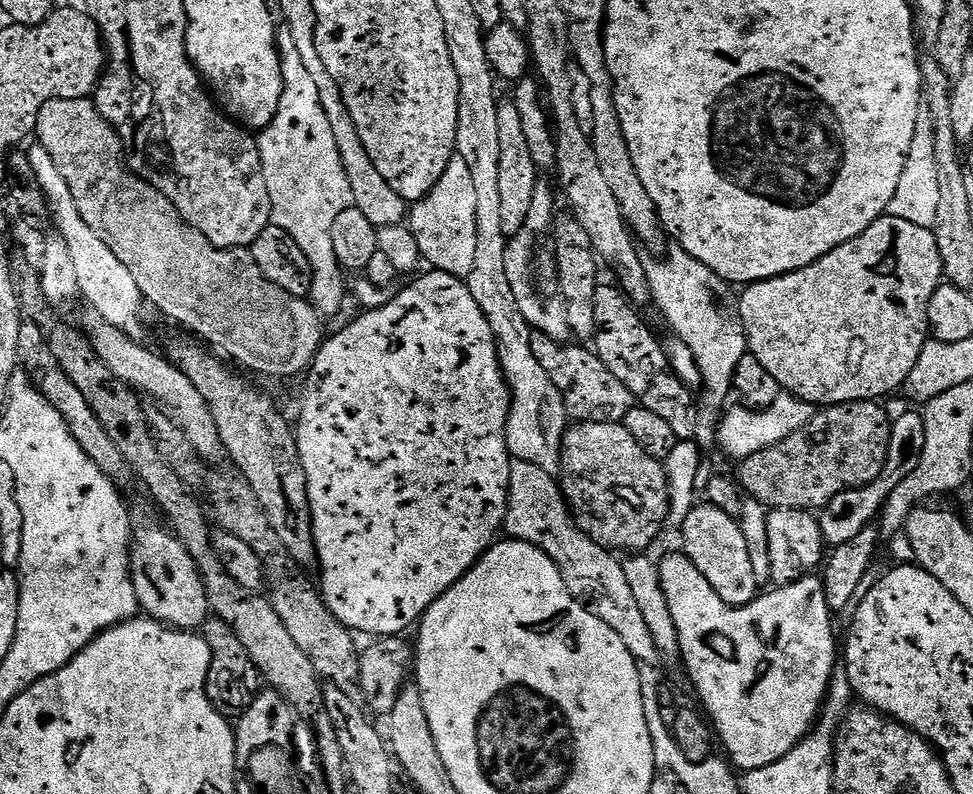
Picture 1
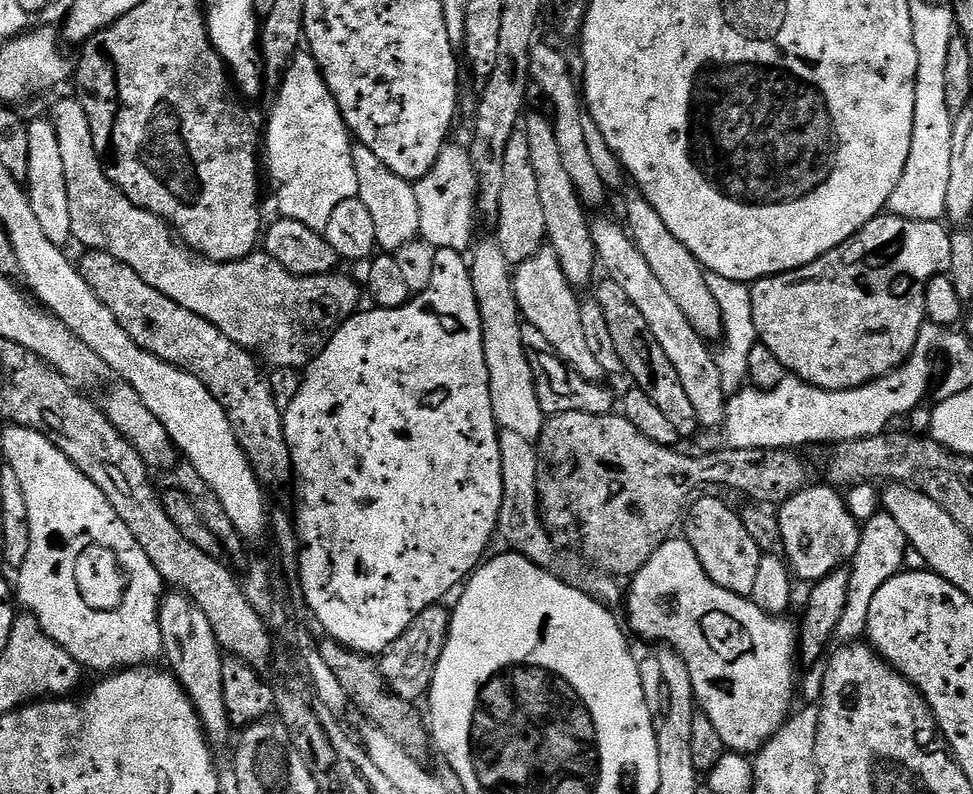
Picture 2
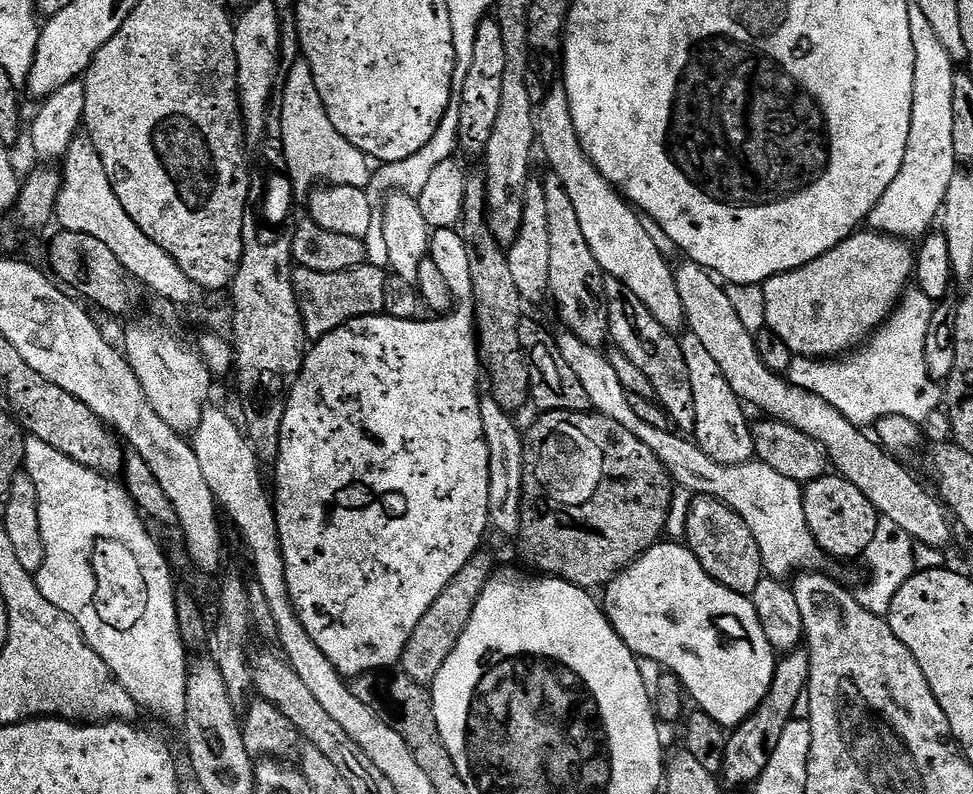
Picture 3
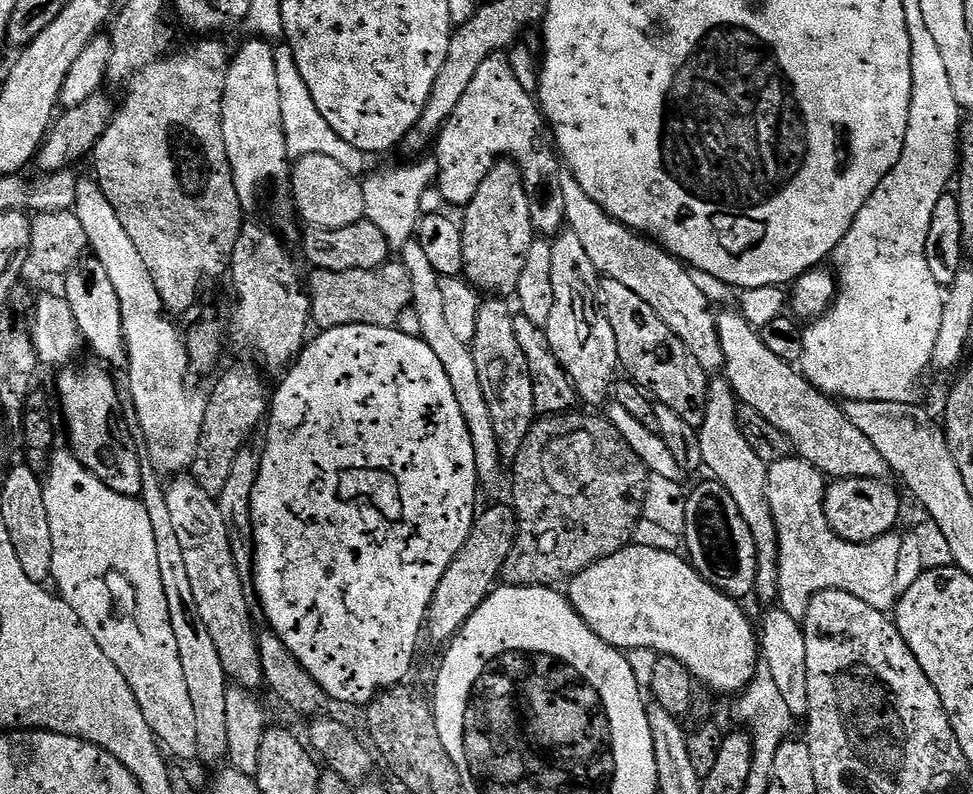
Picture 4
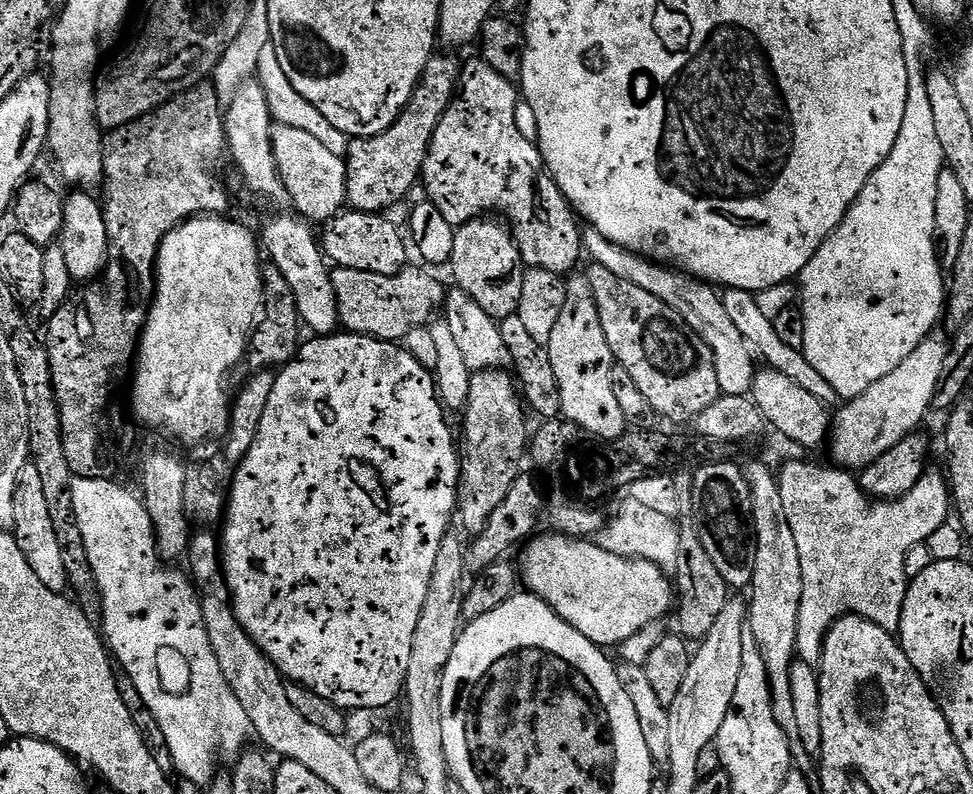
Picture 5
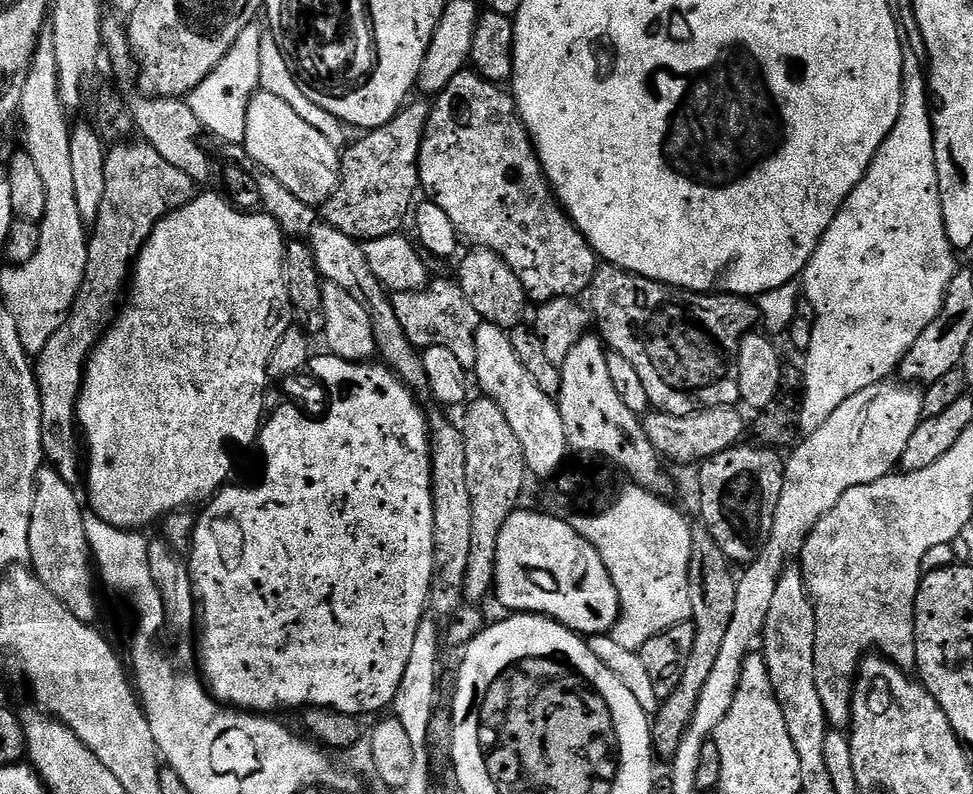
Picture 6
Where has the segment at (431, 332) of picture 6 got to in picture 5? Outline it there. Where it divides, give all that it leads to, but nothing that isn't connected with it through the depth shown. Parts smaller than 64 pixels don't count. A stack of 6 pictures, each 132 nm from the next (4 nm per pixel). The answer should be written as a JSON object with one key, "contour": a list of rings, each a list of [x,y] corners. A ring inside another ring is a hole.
{"contour":[[[409,266],[393,276],[338,267],[333,267],[331,273],[343,327],[357,336],[403,341],[415,328],[425,327],[437,315],[436,307],[439,304],[441,307],[446,300],[446,288],[430,273],[419,272],[415,266]]]}

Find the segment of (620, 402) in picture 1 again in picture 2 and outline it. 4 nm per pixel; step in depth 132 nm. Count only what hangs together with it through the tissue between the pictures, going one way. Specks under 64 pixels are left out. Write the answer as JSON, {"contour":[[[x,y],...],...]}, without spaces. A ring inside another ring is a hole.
{"contour":[[[524,324],[522,342],[526,346],[526,354],[530,358],[530,370],[534,370],[534,384],[538,390],[538,400],[542,406],[545,417],[566,414],[567,412],[581,412],[582,414],[609,415],[612,408],[617,407],[618,400],[612,397],[603,383],[587,380],[579,376],[568,363],[552,351],[550,342],[537,330],[536,327]]]}

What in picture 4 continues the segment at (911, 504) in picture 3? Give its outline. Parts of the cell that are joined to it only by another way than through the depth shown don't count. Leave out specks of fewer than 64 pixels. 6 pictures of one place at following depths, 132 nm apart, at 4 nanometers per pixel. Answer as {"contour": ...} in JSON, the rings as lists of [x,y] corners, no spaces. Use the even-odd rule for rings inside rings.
{"contour":[[[724,310],[716,317],[716,330],[724,355],[723,375],[745,408],[758,410],[766,422],[774,422],[791,442],[795,455],[812,464],[825,477],[874,478],[889,475],[888,464],[874,450],[870,438],[846,418],[841,405],[831,395],[819,392],[793,365],[778,354],[770,354],[760,341],[757,329],[748,324],[739,311]]]}

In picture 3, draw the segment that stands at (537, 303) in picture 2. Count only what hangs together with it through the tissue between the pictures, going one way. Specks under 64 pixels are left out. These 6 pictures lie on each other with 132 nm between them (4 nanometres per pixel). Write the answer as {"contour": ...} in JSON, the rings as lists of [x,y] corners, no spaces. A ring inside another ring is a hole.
{"contour":[[[564,330],[561,333],[556,336],[558,350],[562,358],[566,358],[566,366],[570,366],[578,382],[582,382],[593,409],[606,418],[614,418],[618,426],[626,426],[626,430],[630,430],[630,434],[634,434],[638,442],[646,442],[646,446],[654,450],[658,462],[666,466],[669,476],[679,487],[681,484],[686,491],[696,496],[721,500],[723,504],[730,506],[730,510],[737,512],[742,522],[750,526],[754,542],[758,542],[758,554],[769,577],[788,578],[793,574],[819,569],[820,563],[825,563],[824,553],[820,551],[806,526],[804,490],[801,484],[790,478],[782,478],[778,470],[755,458],[744,464],[719,464],[691,439],[672,430],[663,432],[654,430],[654,426],[646,426],[646,422],[642,422],[642,418],[634,414],[628,401],[629,395],[624,391],[622,382],[618,382],[618,374],[614,374],[607,355],[599,347],[582,342],[572,332]]]}

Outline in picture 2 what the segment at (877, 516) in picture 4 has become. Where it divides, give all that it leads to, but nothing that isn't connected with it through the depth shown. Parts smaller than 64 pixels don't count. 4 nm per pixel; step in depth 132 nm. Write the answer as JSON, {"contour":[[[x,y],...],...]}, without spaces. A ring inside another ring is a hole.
{"contour":[[[823,487],[803,488],[778,508],[784,556],[797,581],[826,578],[836,568],[851,562],[859,548],[861,521],[850,514],[847,499],[837,489]]]}

